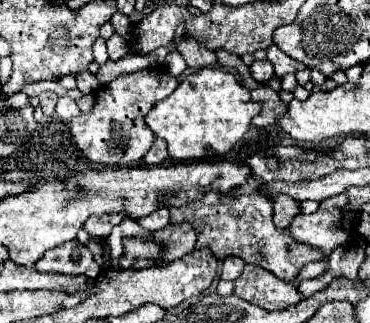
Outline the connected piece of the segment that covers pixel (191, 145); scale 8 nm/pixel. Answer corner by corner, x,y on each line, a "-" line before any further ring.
203,68
185,76
171,96
157,102
145,116
145,122
157,138
167,142
173,160
197,160
227,154
249,130
259,110
261,104
251,100
251,94
239,84
235,74
219,68

